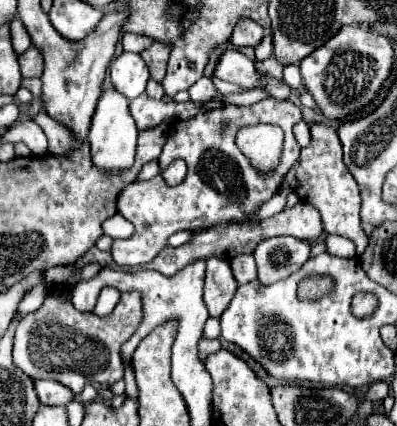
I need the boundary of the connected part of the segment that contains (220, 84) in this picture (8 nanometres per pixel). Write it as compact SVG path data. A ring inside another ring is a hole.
M214 76L211 77L216 89L221 94L231 94L231 93L243 93L245 92L244 89L240 88L236 84L228 83L223 80L220 80Z

